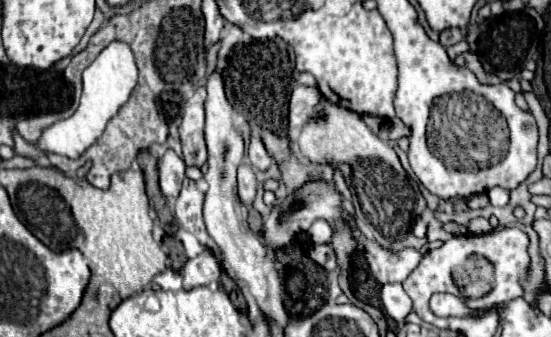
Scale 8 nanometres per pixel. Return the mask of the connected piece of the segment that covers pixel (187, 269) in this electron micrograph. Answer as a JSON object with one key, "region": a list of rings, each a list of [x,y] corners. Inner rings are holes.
{"region":[[[206,250],[204,254],[188,260],[184,268],[180,270],[184,278],[184,288],[196,288],[196,286],[212,286],[220,280],[220,258]]]}

